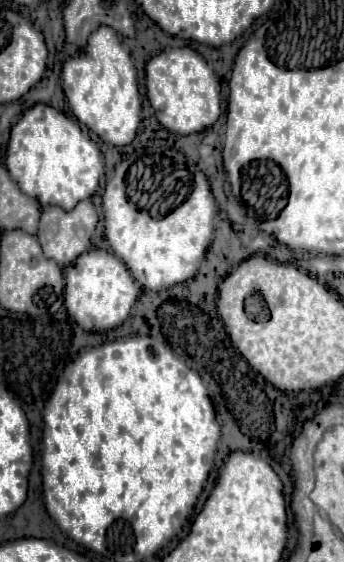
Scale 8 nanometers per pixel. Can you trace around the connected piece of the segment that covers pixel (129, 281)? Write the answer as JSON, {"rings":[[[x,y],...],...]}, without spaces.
{"rings":[[[91,248],[83,252],[71,268],[65,268],[65,308],[83,330],[105,332],[119,326],[129,316],[139,294],[139,284],[111,250]]]}

